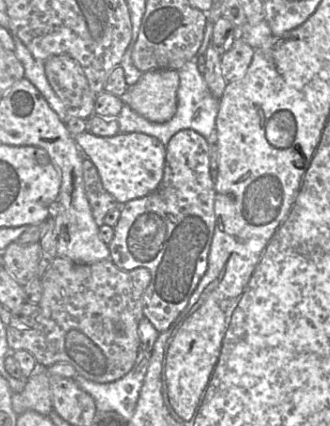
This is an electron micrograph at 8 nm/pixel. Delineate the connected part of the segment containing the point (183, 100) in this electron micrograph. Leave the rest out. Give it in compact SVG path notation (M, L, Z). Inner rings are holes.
M197 56L189 60L181 69L178 70L179 88L177 92L177 111L171 120L164 123L152 122L136 113L127 104L124 104L117 117L119 131L121 133L145 133L157 138L165 146L168 144L172 136L180 130L192 129L204 138L208 138L215 133L220 99L215 98L211 94L203 75L198 70L196 58Z

